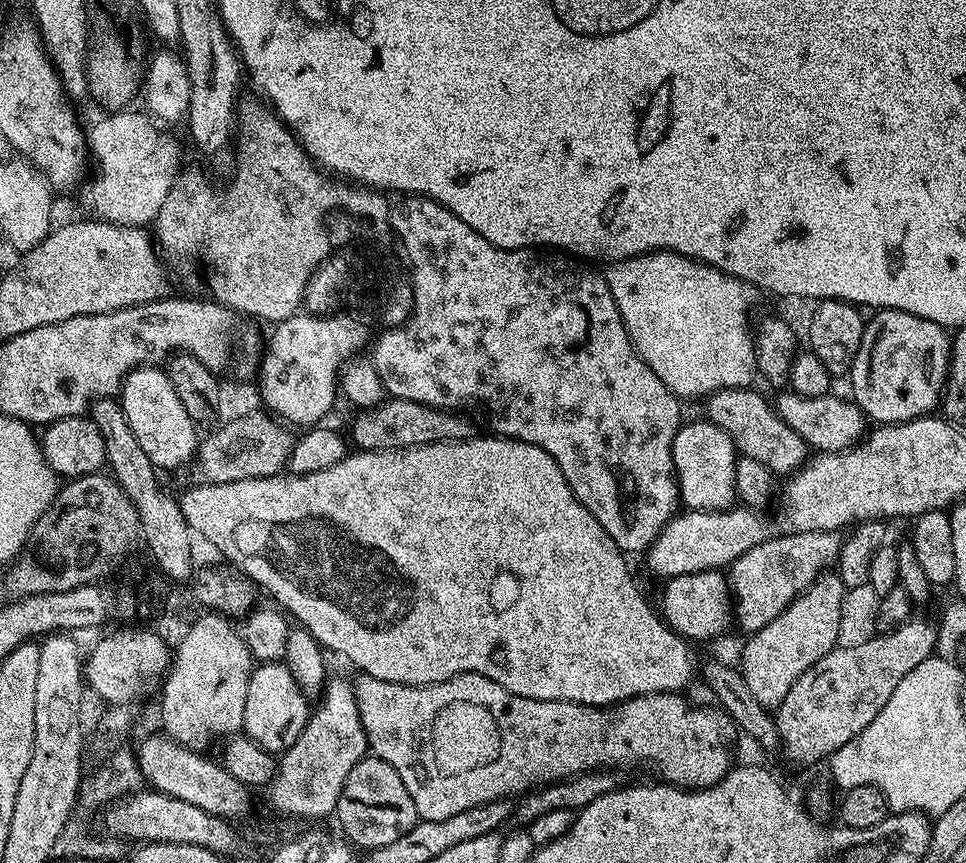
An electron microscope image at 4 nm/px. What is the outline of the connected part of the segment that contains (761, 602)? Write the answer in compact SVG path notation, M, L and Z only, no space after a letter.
M785 532L746 550L730 565L735 627L737 624L744 634L751 634L774 622L794 598L839 561L841 543L840 532Z

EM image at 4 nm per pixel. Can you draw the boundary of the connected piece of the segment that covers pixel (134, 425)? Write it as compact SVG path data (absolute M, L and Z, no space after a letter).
M163 367L133 368L124 379L118 399L130 430L134 430L134 438L138 438L142 450L146 450L146 458L150 458L157 469L184 468L192 460L197 451L198 428L190 414L186 414L186 406L178 402L178 394L174 394L174 386Z

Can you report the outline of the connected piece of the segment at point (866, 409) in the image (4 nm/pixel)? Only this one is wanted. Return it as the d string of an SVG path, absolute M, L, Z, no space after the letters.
M885 308L877 311L876 316L867 321L864 326L864 333L862 334L862 342L858 346L858 354L852 363L852 370L850 373L850 381L852 380L851 399L854 401L857 408L864 413L869 421L875 422L877 425L882 424L901 424L907 420L916 420L919 416L927 416L933 411L932 408L941 403L944 384L948 381L948 357L950 355L950 336L945 329L941 328L939 324L930 322L926 318L918 318L914 314L906 314L902 310L894 310L893 308Z

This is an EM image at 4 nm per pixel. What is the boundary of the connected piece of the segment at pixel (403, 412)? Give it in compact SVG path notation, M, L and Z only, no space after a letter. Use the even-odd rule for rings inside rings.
M388 398L376 408L360 410L355 415L350 440L352 444L356 443L355 447L361 452L384 452L388 448L417 448L423 444L437 444L447 440L466 440L474 432L464 414L431 408L409 400Z

